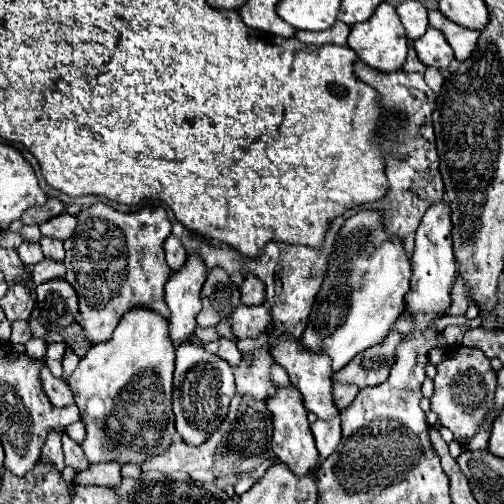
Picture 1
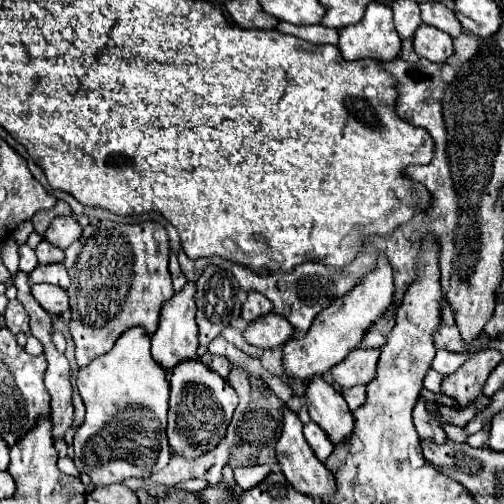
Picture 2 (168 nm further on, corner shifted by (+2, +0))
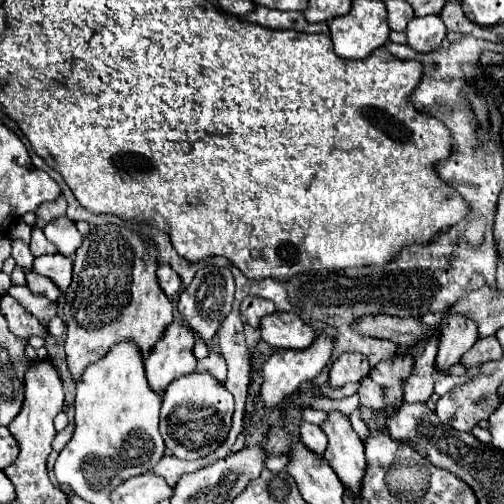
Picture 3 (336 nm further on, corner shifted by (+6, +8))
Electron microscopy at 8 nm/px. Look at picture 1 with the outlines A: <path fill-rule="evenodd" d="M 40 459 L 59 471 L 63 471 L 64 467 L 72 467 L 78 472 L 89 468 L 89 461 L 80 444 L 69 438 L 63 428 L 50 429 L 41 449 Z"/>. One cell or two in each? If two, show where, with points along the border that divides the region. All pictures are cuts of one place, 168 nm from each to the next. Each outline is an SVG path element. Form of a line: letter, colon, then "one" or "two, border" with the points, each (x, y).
A: two, border (65, 433), (61, 436), (61, 449), (63, 452), (63, 462), (66, 466)

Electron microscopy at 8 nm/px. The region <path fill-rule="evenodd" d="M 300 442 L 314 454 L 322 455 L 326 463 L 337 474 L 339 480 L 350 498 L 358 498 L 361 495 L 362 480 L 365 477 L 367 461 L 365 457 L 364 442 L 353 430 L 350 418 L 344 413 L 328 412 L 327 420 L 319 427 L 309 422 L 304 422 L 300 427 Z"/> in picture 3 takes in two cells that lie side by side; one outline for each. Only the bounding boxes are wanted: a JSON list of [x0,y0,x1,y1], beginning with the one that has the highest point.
[[320,412,367,498],[300,421,328,455]]

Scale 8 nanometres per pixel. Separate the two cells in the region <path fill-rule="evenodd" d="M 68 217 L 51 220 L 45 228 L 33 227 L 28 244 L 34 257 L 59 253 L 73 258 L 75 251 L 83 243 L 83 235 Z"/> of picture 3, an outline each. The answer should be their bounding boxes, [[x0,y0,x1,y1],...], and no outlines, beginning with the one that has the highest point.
[[42,216,84,258],[28,227,58,257]]

